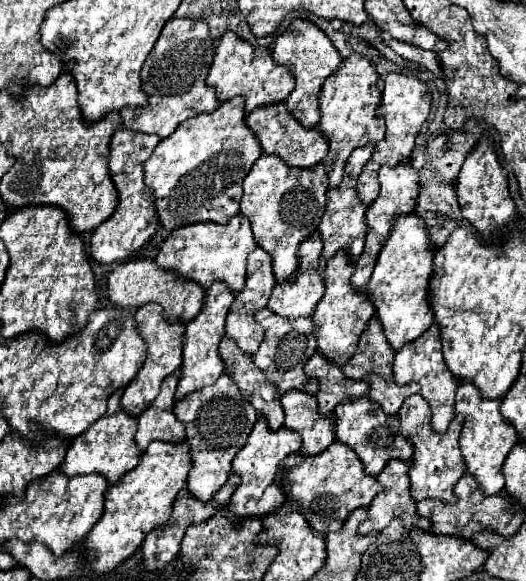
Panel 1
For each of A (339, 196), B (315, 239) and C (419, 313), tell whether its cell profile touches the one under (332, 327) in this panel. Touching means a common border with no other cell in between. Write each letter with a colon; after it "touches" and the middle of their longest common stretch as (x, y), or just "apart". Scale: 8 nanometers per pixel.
A: touches (346, 251)
B: touches (322, 296)
C: touches (370, 300)

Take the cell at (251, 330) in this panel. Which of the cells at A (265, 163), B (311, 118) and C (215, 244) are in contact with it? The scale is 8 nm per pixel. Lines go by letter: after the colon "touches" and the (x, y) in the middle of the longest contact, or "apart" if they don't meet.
A: touches (272, 261)
B: apart
C: touches (246, 271)

